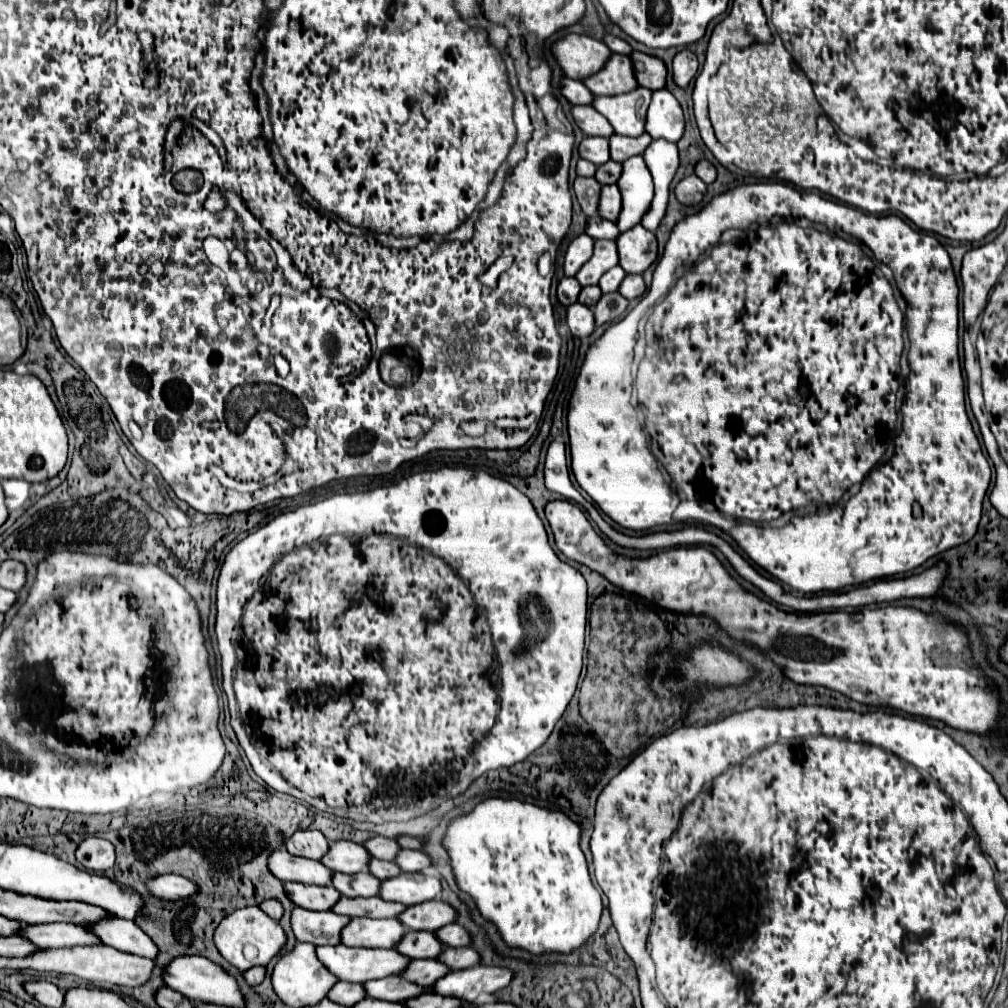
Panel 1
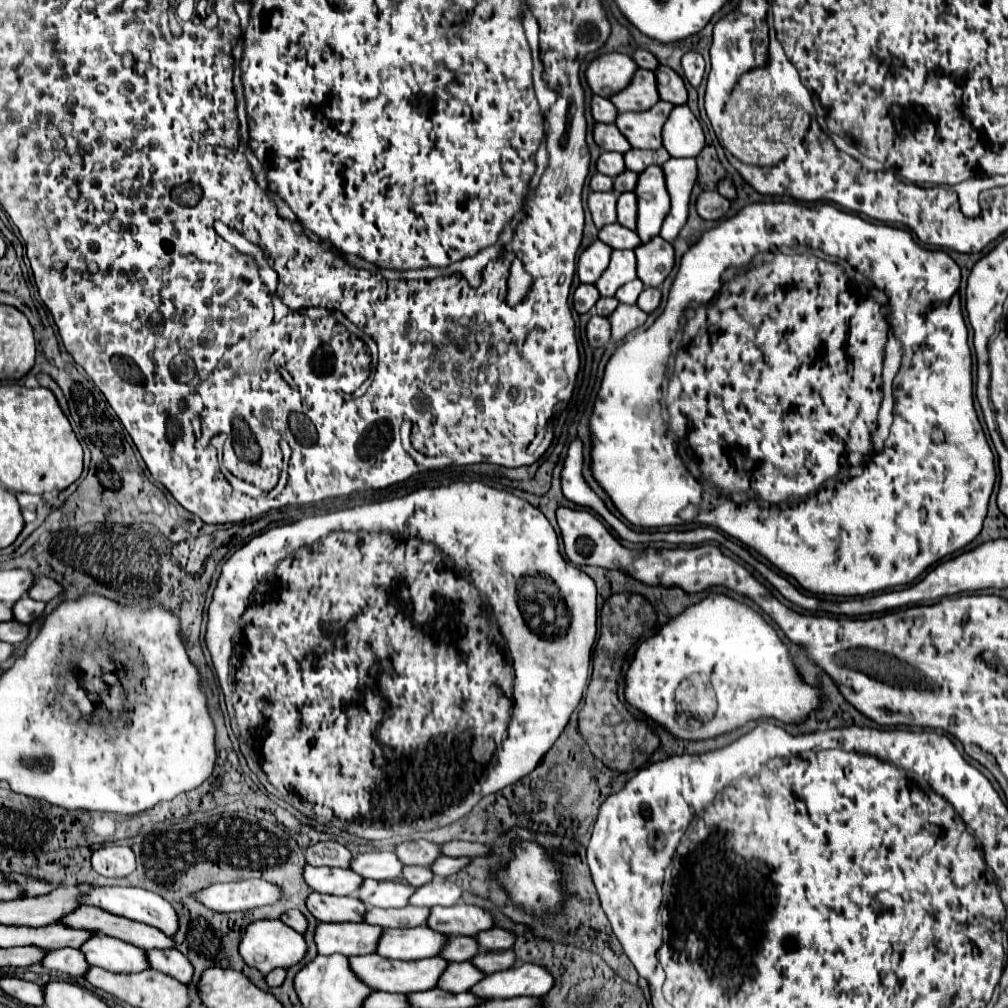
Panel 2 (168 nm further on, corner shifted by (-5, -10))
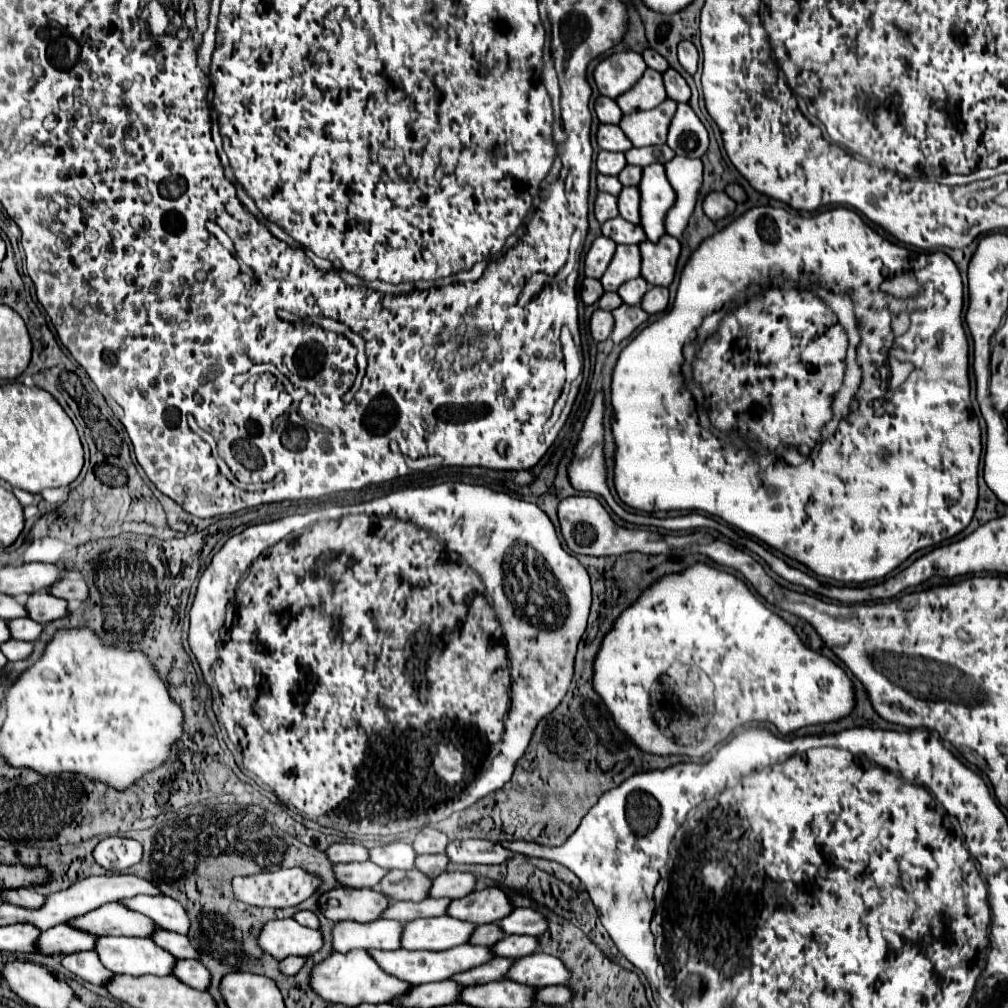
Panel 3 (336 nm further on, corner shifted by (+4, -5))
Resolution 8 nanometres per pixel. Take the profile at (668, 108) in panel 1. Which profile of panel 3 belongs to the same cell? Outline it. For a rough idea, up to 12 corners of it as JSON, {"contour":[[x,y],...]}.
{"contour":[[678,103],[668,147],[682,157],[702,157],[708,131],[688,103]]}

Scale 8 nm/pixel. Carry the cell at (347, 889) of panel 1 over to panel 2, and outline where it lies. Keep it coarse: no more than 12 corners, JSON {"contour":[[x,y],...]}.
{"contour":[[365,880],[359,900],[367,906],[403,908],[415,888],[403,880]]}

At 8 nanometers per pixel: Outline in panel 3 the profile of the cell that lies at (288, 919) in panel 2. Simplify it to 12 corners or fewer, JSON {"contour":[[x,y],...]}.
{"contour":[[298,911],[294,919],[306,927],[318,929],[320,921],[314,911]]}

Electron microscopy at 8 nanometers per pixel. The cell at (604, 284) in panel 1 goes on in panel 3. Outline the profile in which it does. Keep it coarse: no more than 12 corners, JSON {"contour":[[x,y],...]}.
{"contour":[[646,279],[626,281],[618,295],[628,305],[638,305],[650,289]]}

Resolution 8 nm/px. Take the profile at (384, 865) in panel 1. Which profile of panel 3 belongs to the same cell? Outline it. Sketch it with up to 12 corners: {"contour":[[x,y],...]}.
{"contour":[[418,855],[416,869],[428,877],[446,871],[446,855]]}

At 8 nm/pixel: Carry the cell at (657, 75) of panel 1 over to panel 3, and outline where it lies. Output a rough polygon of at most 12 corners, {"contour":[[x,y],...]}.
{"contour":[[668,69],[664,85],[676,103],[690,101],[690,87],[684,77]]}

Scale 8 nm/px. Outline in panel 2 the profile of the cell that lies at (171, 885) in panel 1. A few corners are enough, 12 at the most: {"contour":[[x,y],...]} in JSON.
{"contour":[[265,880],[213,884],[193,898],[235,912],[275,904],[281,890]]}

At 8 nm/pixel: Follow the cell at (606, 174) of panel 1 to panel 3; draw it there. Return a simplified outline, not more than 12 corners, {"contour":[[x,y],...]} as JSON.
{"contour":[[626,165],[618,179],[622,185],[638,185],[642,167]]}

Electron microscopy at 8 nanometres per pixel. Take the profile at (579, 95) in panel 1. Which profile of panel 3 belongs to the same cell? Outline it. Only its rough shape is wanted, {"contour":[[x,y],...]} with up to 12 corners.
{"contour":[[600,95],[594,109],[600,123],[618,125],[622,115],[618,103]]}

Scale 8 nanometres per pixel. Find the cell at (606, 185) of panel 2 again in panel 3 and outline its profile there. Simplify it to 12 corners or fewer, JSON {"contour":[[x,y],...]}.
{"contour":[[598,175],[598,189],[620,195],[622,183],[616,177]]}

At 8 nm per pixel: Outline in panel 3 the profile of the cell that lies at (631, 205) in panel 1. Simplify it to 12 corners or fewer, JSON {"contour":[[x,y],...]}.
{"contour":[[662,163],[644,167],[638,187],[642,229],[652,243],[666,233],[676,203]]}

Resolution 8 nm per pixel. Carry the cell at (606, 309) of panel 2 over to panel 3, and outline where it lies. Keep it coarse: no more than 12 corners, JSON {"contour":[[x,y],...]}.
{"contour":[[604,293],[598,307],[604,311],[614,311],[622,305],[616,293]]}

